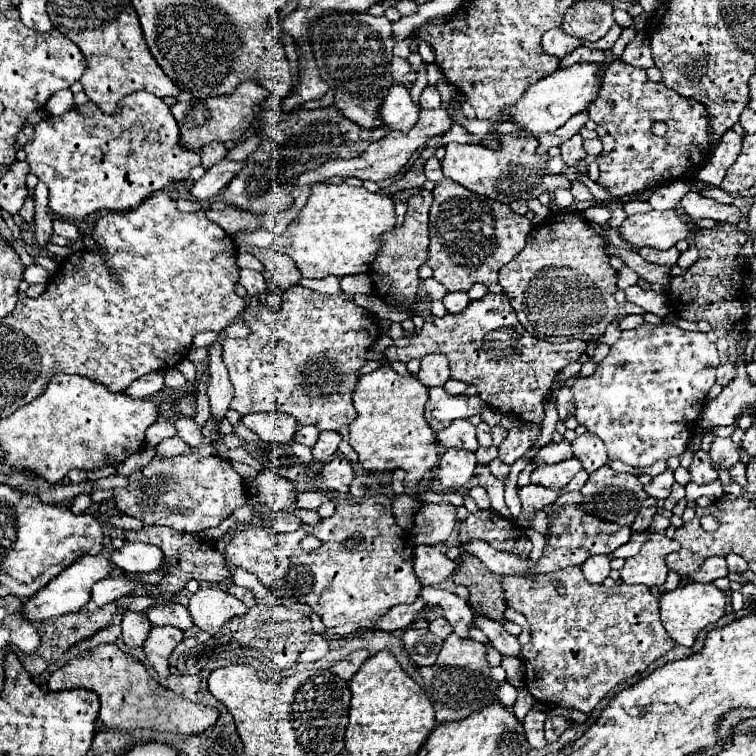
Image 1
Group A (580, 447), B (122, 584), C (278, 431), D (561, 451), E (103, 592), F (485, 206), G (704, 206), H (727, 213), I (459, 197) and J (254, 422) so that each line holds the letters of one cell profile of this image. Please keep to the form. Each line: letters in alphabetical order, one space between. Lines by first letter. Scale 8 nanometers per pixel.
A
B E
C J
D
F I
G H

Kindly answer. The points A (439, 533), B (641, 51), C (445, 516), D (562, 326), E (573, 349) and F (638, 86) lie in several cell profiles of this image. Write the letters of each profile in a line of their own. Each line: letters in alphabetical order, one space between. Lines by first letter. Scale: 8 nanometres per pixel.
A C
B
D
E
F

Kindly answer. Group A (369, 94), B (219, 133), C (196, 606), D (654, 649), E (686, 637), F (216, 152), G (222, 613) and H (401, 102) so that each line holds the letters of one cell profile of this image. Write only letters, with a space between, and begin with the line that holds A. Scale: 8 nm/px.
A
B
C G
D
E
F
H

